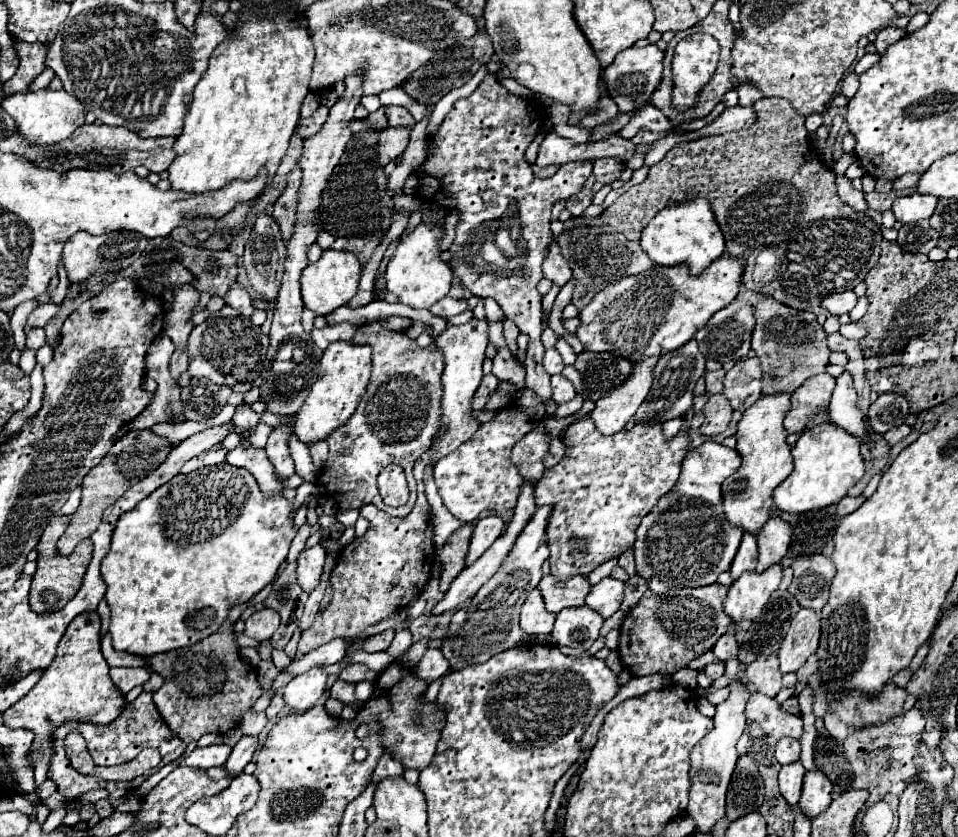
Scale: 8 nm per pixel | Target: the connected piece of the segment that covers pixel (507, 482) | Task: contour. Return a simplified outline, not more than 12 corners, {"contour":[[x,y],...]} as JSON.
{"contour":[[516,404],[436,462],[454,518],[514,510],[510,462],[534,422]]}

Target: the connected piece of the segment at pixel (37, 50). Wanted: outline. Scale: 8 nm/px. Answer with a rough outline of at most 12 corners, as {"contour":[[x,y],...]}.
{"contour":[[16,40],[20,66],[6,94],[26,92],[28,84],[46,68],[46,44]]}

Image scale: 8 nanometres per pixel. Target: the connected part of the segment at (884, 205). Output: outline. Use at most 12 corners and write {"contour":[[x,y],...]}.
{"contour":[[914,188],[890,190],[886,194],[870,192],[866,202],[870,208],[884,212],[892,208],[898,196],[912,194]]}

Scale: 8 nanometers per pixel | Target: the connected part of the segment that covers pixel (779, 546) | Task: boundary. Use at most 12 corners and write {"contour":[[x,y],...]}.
{"contour":[[774,516],[758,532],[756,570],[786,556],[792,530]]}

